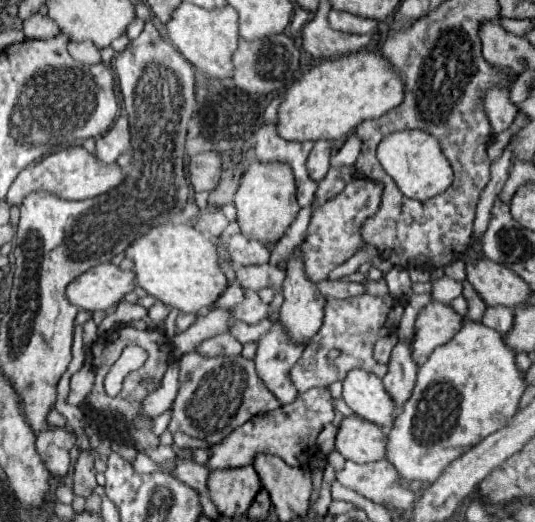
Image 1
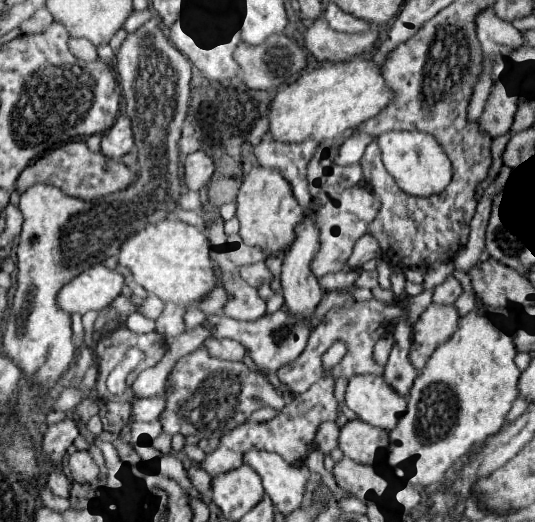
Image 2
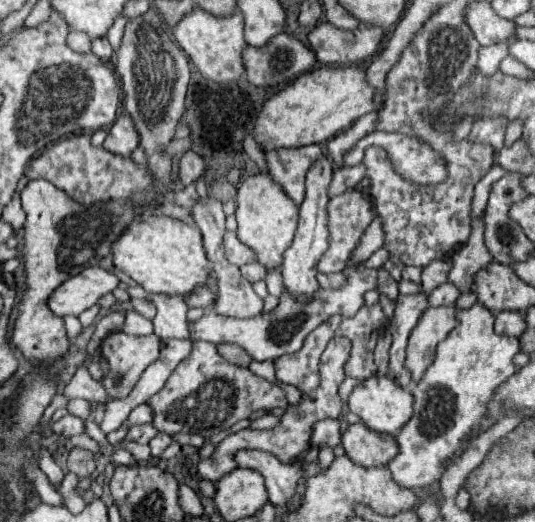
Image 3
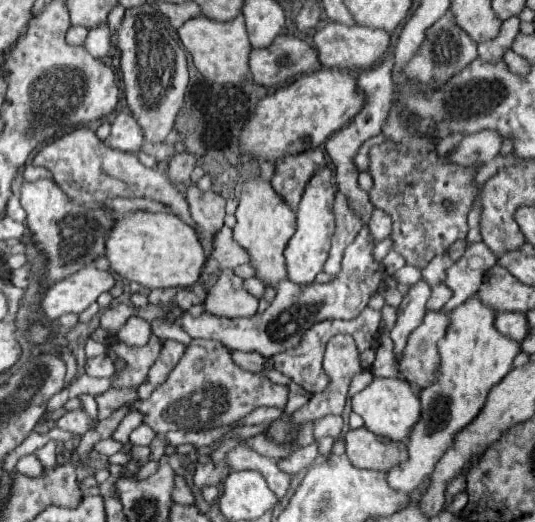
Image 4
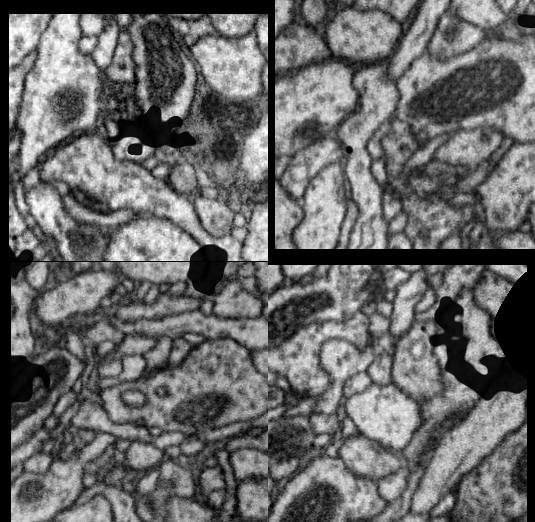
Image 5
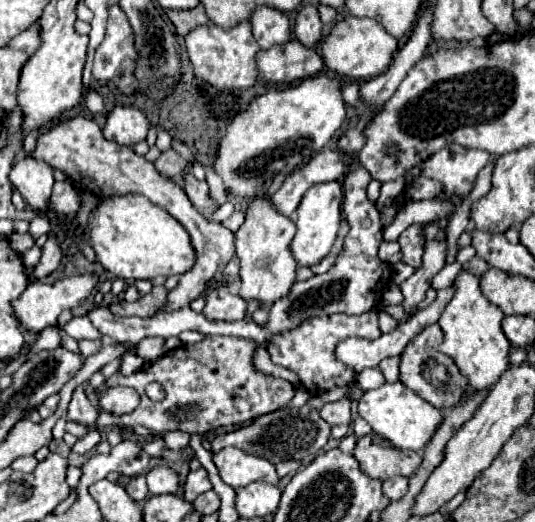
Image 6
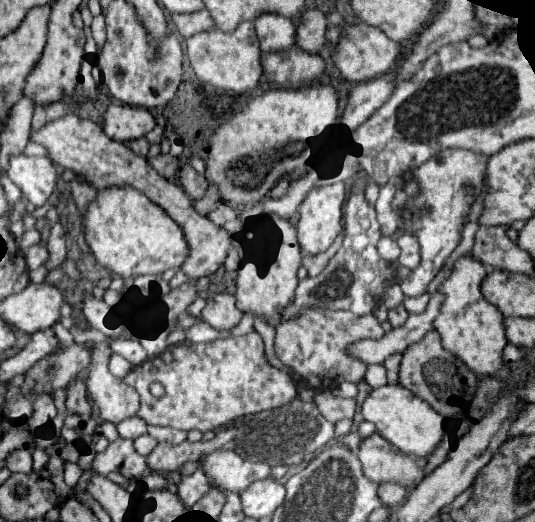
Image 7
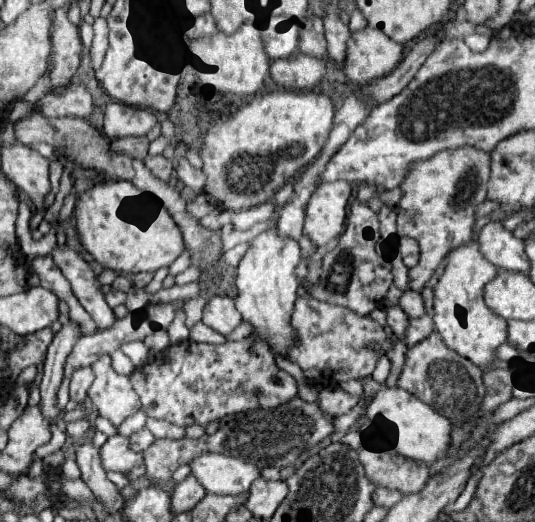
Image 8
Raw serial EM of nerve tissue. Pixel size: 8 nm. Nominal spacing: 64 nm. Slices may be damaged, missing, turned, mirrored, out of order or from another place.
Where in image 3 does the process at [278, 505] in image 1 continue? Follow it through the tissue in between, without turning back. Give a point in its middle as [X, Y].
[281, 479]

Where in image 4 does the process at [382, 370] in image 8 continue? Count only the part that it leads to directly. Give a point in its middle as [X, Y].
[360, 382]

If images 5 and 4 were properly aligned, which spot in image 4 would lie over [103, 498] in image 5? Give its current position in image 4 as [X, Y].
[93, 498]

